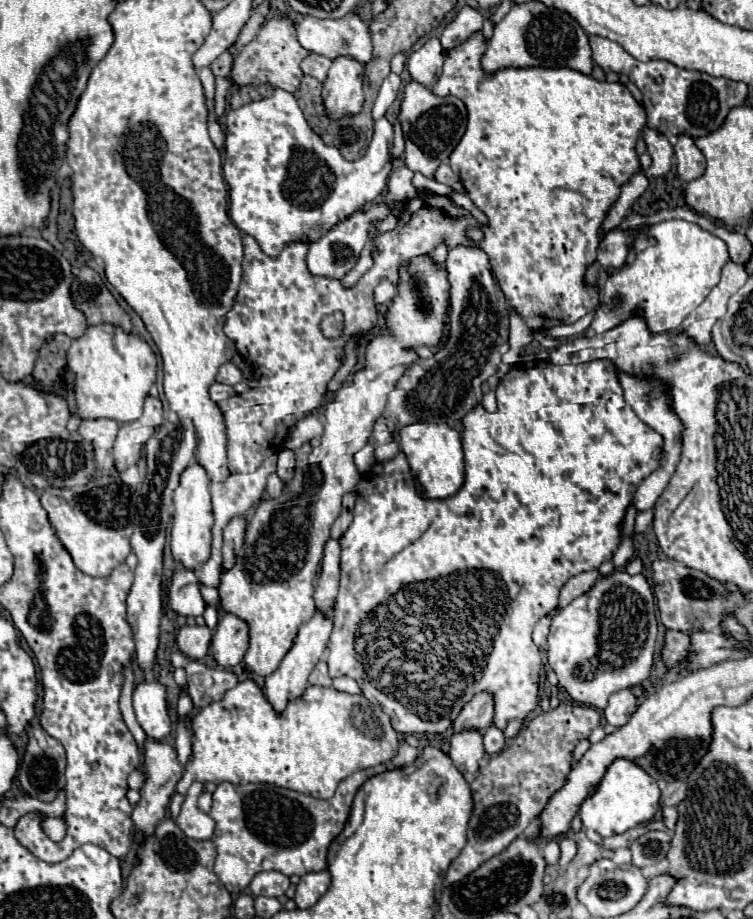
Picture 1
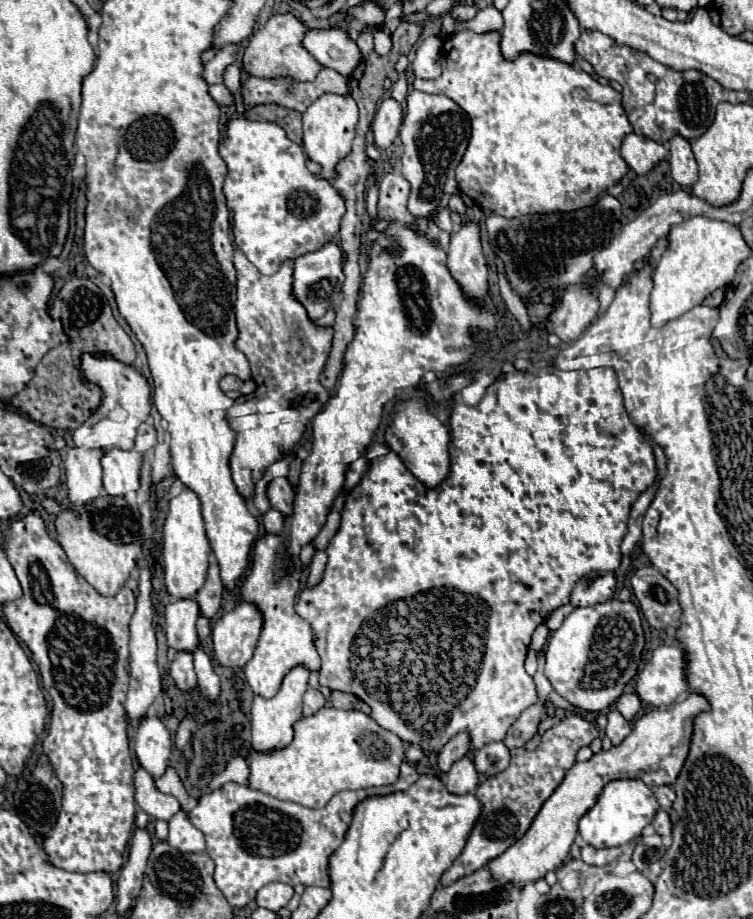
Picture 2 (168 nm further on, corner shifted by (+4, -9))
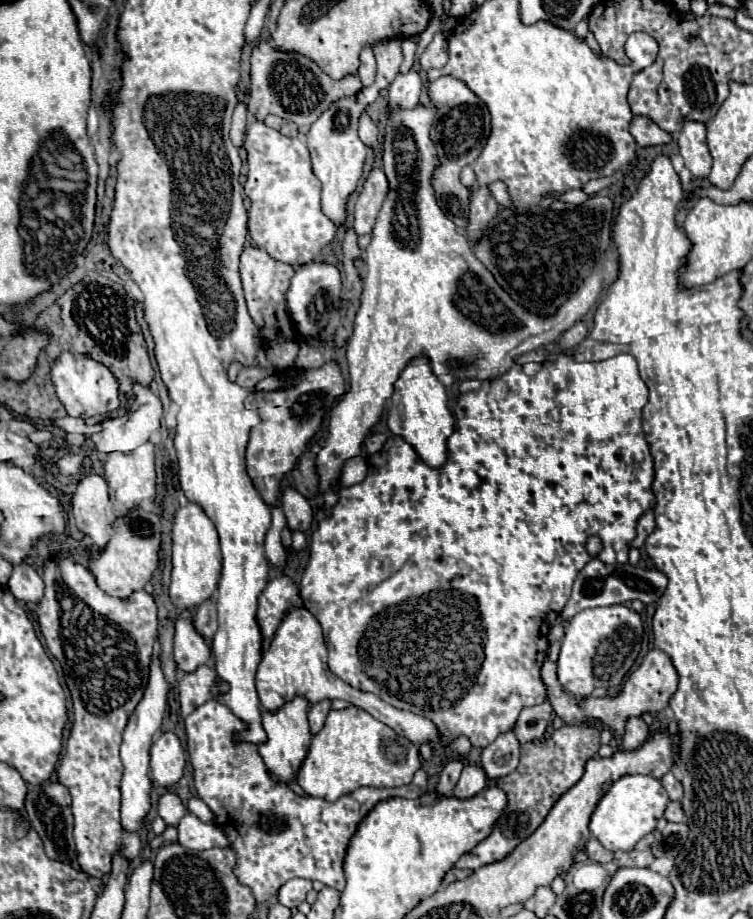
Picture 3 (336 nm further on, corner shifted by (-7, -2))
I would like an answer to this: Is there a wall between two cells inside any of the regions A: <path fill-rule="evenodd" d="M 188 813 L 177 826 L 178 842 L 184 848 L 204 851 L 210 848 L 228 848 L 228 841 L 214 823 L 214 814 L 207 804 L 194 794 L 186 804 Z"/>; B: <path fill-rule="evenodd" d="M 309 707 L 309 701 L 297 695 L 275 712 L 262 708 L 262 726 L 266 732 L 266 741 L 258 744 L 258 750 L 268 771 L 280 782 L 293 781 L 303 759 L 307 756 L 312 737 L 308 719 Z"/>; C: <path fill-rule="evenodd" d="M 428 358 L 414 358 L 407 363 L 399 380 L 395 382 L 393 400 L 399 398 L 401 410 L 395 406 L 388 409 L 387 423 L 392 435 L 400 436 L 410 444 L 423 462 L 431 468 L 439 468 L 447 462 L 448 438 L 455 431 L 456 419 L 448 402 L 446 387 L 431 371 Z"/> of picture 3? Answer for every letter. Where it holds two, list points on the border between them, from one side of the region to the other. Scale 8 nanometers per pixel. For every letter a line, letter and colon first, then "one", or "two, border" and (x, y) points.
A: two, border (188, 813), (194, 813), (206, 823), (213, 823)
B: one
C: one

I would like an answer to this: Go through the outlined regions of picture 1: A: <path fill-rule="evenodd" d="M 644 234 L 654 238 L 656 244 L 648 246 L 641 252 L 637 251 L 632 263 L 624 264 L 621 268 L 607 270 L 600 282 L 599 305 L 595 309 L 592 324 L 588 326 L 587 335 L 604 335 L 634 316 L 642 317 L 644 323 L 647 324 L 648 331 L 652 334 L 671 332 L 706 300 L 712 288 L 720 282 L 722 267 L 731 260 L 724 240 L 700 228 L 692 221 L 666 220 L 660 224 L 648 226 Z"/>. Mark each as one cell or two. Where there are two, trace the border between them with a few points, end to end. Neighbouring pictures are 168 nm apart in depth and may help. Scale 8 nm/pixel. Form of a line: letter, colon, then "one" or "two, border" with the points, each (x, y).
A: one

